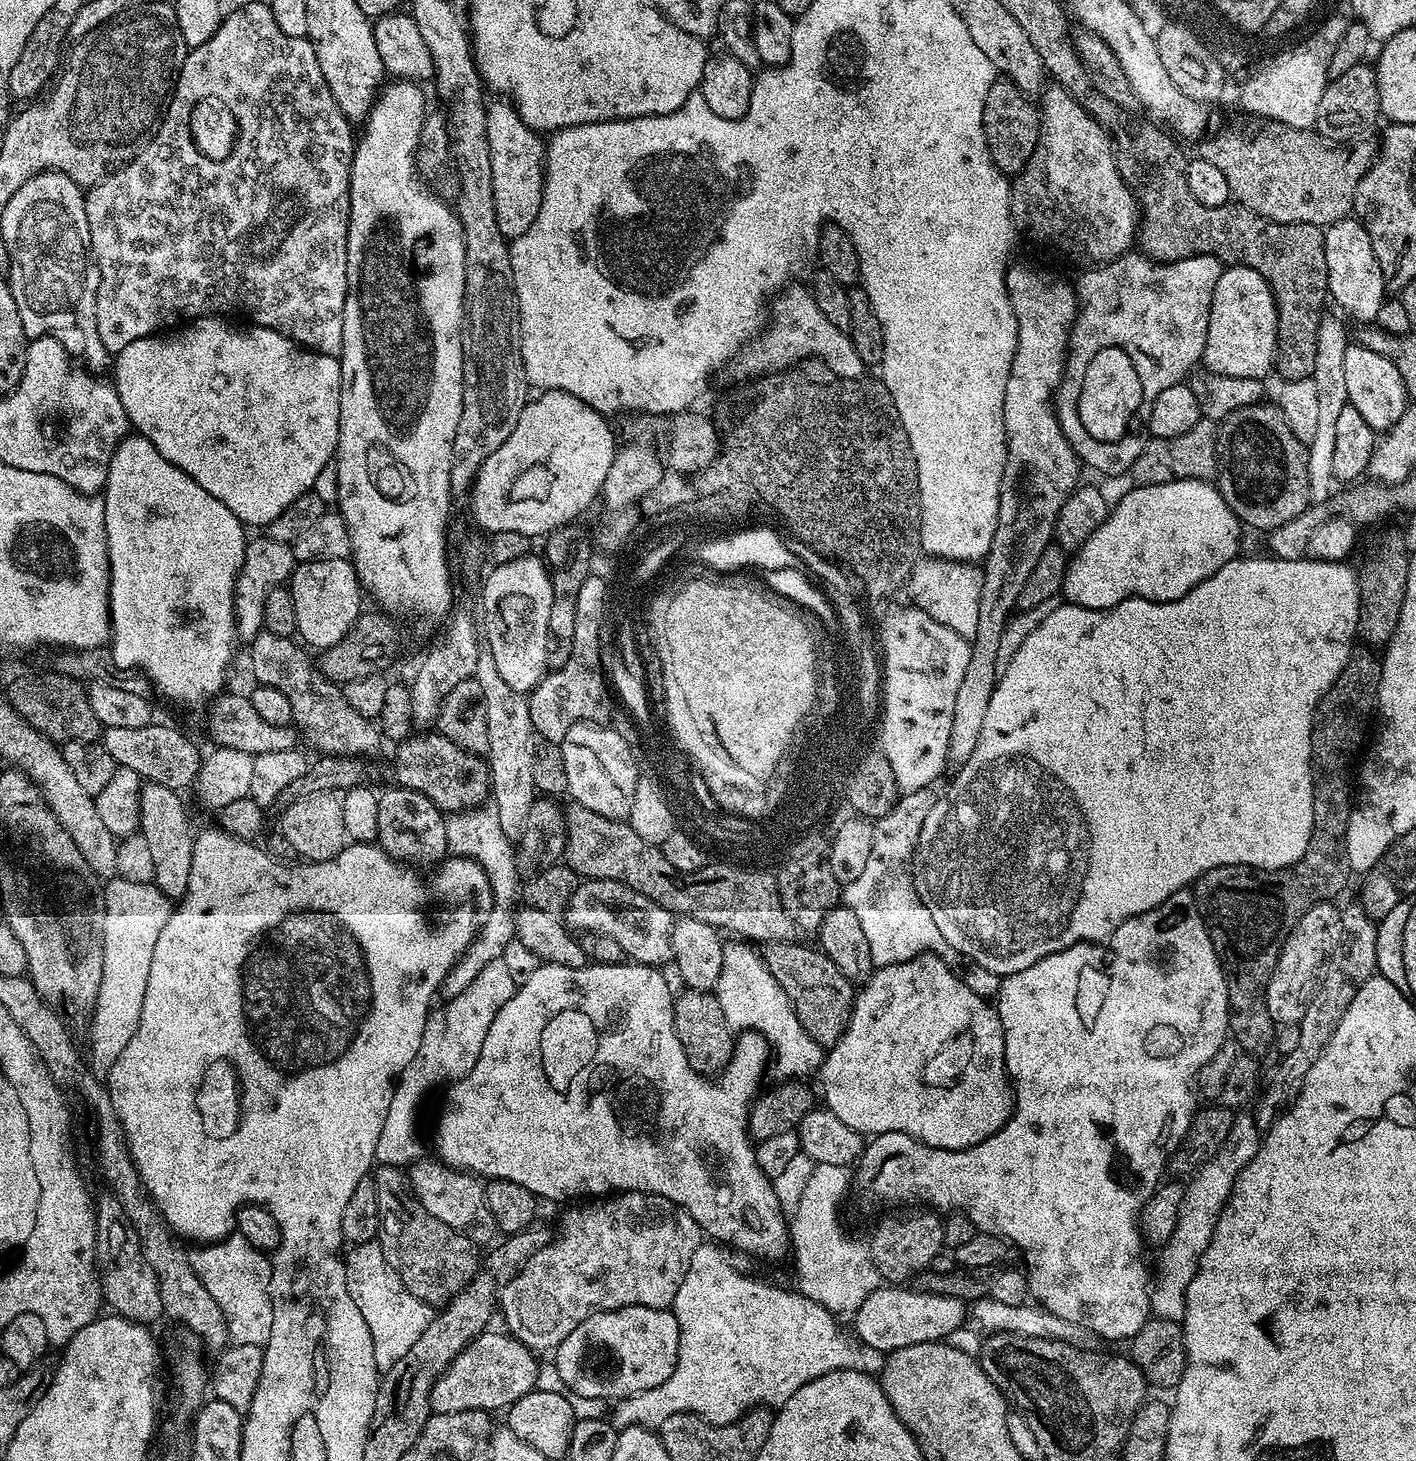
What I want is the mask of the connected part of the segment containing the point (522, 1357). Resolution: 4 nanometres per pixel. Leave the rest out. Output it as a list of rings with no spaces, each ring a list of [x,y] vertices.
[[[486,1330],[478,1338],[474,1338],[450,1362],[450,1366],[438,1378],[432,1391],[432,1411],[442,1414],[458,1414],[466,1410],[495,1413],[495,1408],[506,1410],[518,1398],[537,1387],[536,1379],[540,1376],[540,1368],[536,1365],[537,1353],[525,1346],[521,1340],[507,1331],[492,1332]]]

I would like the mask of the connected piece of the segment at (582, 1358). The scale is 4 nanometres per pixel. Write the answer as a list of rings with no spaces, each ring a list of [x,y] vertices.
[[[626,1306],[617,1308],[615,1312],[596,1312],[578,1326],[574,1326],[574,1330],[570,1330],[570,1334],[566,1334],[564,1341],[554,1349],[556,1372],[565,1384],[563,1387],[573,1397],[585,1396],[588,1400],[608,1400],[607,1402],[625,1400],[642,1390],[662,1386],[662,1382],[666,1382],[666,1378],[674,1374],[679,1341],[680,1331],[676,1315],[667,1308]]]

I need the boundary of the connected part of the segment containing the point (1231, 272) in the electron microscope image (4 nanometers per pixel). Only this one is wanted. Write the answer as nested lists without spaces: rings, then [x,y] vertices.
[[[1233,264],[1225,267],[1224,273],[1218,278],[1218,286],[1214,286],[1214,298],[1210,302],[1210,326],[1206,326],[1206,346],[1204,347],[1203,367],[1209,372],[1217,372],[1230,378],[1254,378],[1255,380],[1264,380],[1267,372],[1273,371],[1276,363],[1276,343],[1278,342],[1278,310],[1276,309],[1276,299],[1262,274],[1258,270],[1247,268],[1241,264]]]

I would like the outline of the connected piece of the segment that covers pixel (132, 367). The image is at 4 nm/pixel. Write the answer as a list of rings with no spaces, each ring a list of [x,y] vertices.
[[[201,316],[199,320],[185,323],[175,329],[176,336],[172,334],[157,334],[147,336],[138,342],[130,342],[122,351],[115,353],[114,368],[116,364],[116,380],[114,390],[118,398],[122,398],[122,406],[126,406],[128,423],[139,435],[144,436],[178,470],[190,474],[206,494],[214,494],[230,514],[240,519],[245,526],[260,524],[267,526],[290,506],[302,494],[312,491],[318,474],[327,464],[333,463],[338,446],[338,430],[340,429],[340,391],[342,390],[342,370],[337,357],[327,356],[321,352],[309,352],[300,347],[291,338],[281,332],[275,332],[273,328],[261,328],[259,326],[244,326],[248,328],[235,328],[227,324],[227,319],[220,316]]]

